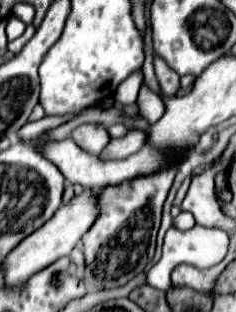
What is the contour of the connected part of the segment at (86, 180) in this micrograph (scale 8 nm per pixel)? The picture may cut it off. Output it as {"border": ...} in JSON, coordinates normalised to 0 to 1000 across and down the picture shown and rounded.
{"border":[[[301,442],[199,462],[182,474],[182,494],[199,494],[199,506],[258,545],[258,558],[292,583],[343,590],[360,603],[436,603],[462,590],[504,590],[504,583],[530,583],[538,571],[572,571],[572,558],[623,558],[623,545],[657,545],[657,532],[674,532],[674,481],[631,481],[623,468],[597,474],[581,494],[564,494],[555,506],[428,519],[411,500],[386,500],[386,494],[352,487],[335,468],[318,468],[318,455]]]}

